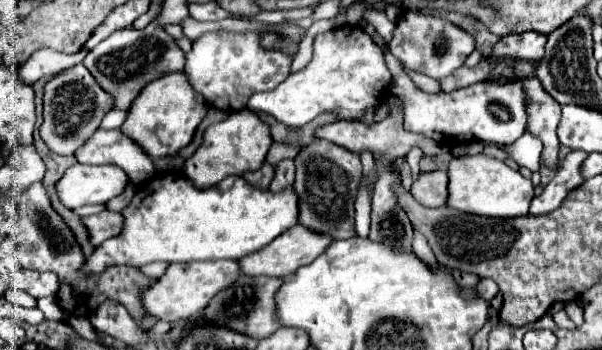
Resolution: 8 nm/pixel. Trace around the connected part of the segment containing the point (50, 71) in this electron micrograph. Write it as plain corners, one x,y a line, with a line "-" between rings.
81,48
81,52
77,52
73,56
61,56
61,52
41,50
41,52
35,52
31,56
31,60
27,60
21,68
17,68
17,74
21,76
21,80
25,84
33,84
39,78
49,78
49,76
59,74
67,66
81,62
85,56
87,56
85,48

